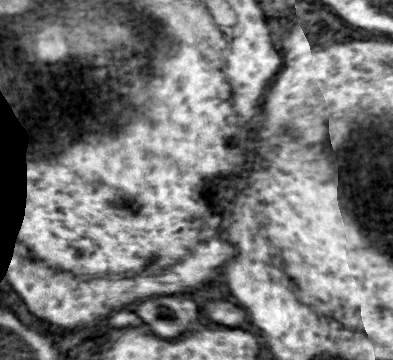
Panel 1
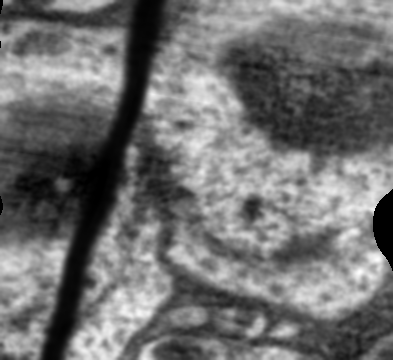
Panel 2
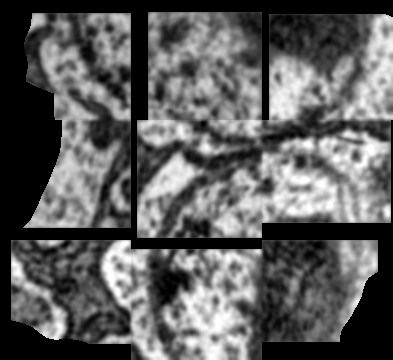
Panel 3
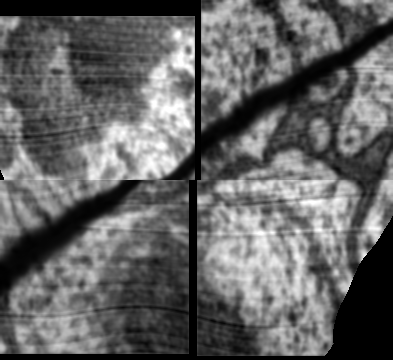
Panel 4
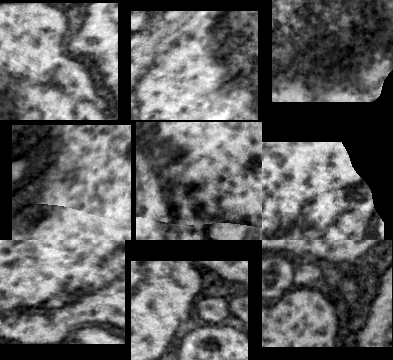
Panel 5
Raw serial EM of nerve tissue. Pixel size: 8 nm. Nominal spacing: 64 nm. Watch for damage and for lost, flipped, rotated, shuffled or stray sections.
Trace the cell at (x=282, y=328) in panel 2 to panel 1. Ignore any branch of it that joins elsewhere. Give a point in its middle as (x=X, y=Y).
(x=124, y=318)

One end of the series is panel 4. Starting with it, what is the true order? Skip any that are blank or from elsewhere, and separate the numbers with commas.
4, 1, 5, 2, 3

